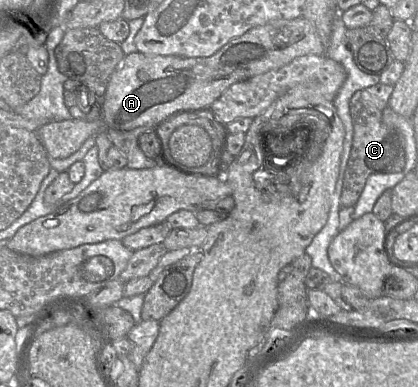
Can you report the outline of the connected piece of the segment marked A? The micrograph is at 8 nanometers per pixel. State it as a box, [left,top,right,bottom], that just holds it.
[36,17,326,159]

